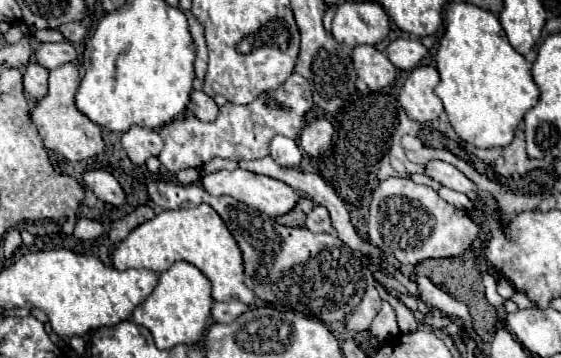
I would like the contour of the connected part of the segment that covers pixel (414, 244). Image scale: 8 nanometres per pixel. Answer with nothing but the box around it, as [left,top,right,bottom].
[367,178,479,266]

